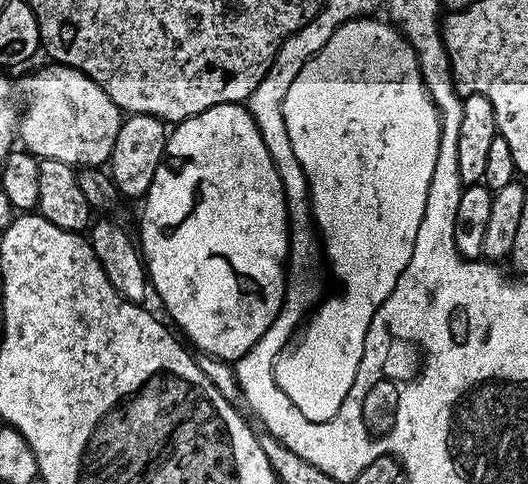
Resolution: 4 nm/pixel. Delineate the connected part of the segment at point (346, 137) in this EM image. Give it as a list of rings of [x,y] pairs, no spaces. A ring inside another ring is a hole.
[[[383,17],[350,19],[339,24],[337,33],[297,73],[282,103],[285,129],[292,137],[331,135],[331,139],[315,143],[315,171],[313,167],[309,179],[311,218],[326,262],[330,270],[335,270],[343,288],[339,295],[324,298],[310,312],[297,338],[275,360],[275,380],[281,393],[307,419],[318,423],[327,423],[339,414],[349,389],[357,381],[363,352],[367,350],[369,325],[380,314],[389,293],[393,293],[397,277],[405,273],[409,257],[413,257],[429,187],[433,185],[435,167],[439,167],[445,113],[443,103],[435,100],[421,73],[422,60],[418,56],[418,49],[396,23]]]

